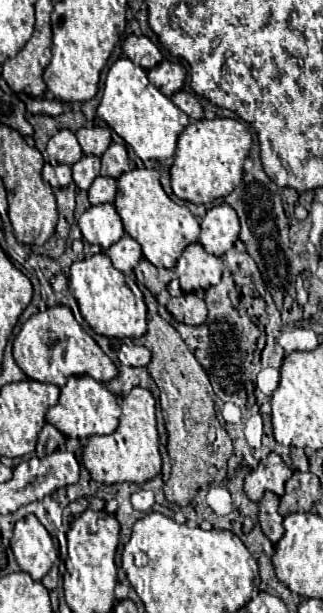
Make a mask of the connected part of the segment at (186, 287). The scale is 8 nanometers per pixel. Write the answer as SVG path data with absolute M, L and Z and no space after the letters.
M195 242L189 244L175 264L175 272L181 282L183 292L207 290L213 284L219 284L223 274L221 258L207 254L205 248Z

